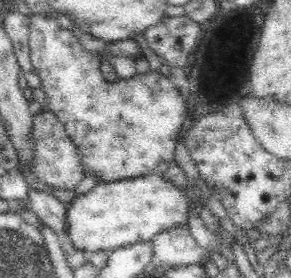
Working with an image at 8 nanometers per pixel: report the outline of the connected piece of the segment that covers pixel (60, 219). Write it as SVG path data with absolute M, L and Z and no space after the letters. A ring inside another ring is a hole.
M28 187L31 210L59 237L67 237L67 208L52 193Z

